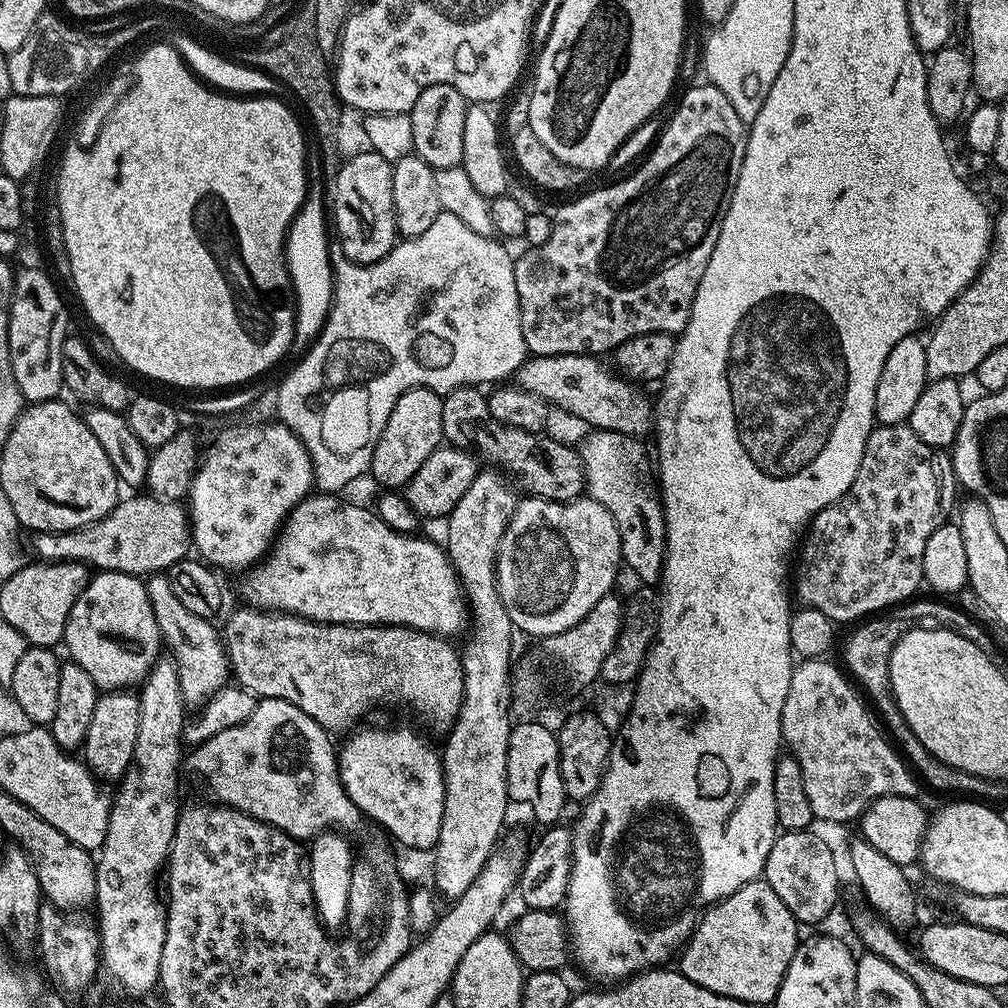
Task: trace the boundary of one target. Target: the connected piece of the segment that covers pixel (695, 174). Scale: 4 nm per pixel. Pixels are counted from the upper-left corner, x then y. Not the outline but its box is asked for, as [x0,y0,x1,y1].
[514,82,748,356]

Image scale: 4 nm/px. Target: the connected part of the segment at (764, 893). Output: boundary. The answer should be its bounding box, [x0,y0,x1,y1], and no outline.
[682,878,798,1006]

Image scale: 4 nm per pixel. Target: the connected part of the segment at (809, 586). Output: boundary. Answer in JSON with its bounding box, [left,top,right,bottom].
[794,423,940,622]

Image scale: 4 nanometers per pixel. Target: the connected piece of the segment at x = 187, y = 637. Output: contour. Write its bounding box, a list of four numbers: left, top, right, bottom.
[154,600,230,705]

